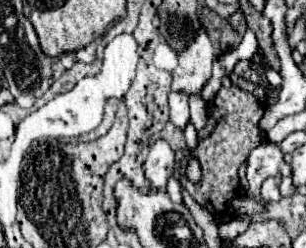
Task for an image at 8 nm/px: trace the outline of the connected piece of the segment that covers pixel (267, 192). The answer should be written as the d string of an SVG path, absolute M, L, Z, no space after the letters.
M270 177L262 183L262 189L260 189L260 195L266 203L272 203L272 201L278 201L280 199L280 193L278 193L278 185L280 185L280 179L276 177Z

